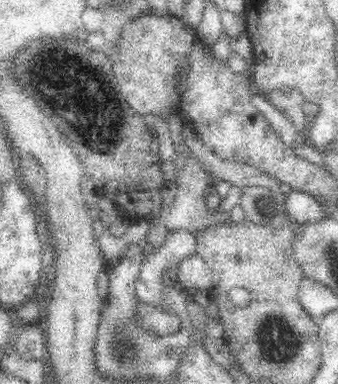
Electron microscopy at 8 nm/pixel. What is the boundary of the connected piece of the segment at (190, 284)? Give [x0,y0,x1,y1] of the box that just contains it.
[177,253,213,290]

